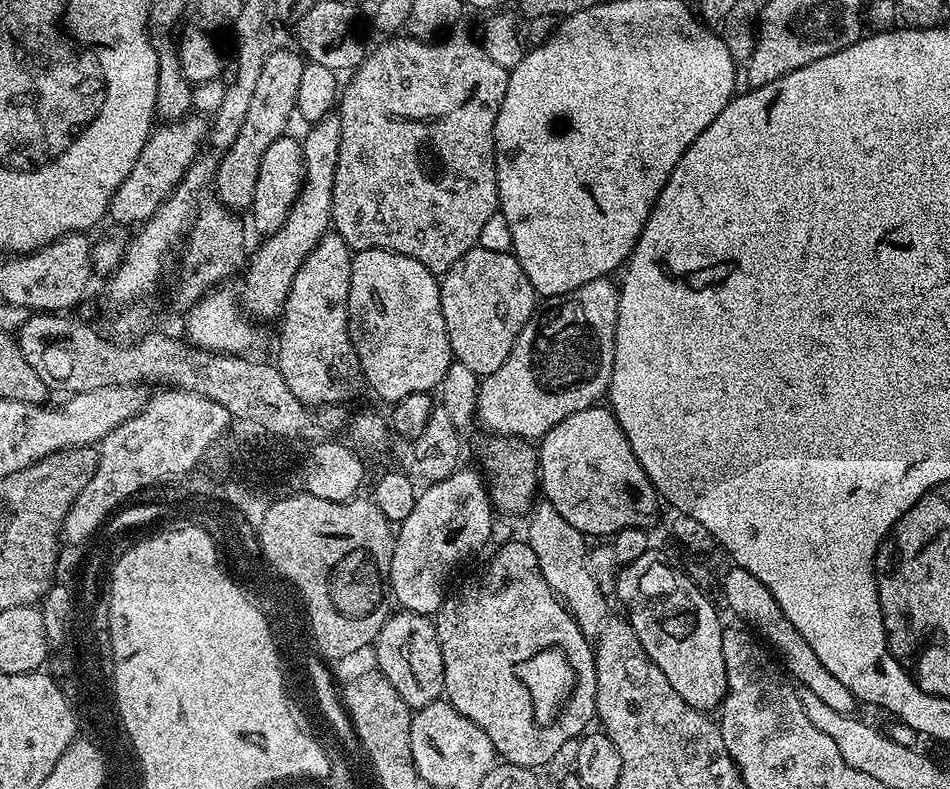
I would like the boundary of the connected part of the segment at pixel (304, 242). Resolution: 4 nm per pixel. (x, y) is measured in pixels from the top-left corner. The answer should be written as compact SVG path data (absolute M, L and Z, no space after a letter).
M329 114L313 123L308 130L309 132L302 136L304 184L300 187L300 194L288 209L288 217L281 228L272 235L263 237L259 241L261 244L256 249L251 249L242 272L244 285L238 288L238 299L243 311L257 321L275 321L281 315L290 294L290 286L294 282L294 274L298 274L302 262L329 231L332 222L334 170L338 164L338 150L342 142L340 117Z

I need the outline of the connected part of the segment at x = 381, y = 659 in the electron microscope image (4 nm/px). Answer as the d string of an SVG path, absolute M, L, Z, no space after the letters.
M396 610L389 615L376 636L375 667L402 694L402 702L413 710L437 703L444 696L444 663L442 646L431 615Z

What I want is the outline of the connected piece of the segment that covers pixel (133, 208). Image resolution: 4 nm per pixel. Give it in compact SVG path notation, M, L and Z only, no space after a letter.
M189 114L180 120L161 123L148 137L146 146L142 146L142 154L138 154L138 162L134 162L134 170L126 174L122 186L118 186L114 198L108 203L111 219L120 224L139 226L155 214L158 206L162 206L164 199L184 177L186 169L200 155L202 145L208 139L209 121L196 115Z

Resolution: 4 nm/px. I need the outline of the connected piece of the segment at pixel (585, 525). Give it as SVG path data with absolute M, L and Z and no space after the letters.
M593 406L570 414L570 418L562 418L539 441L538 451L538 488L543 499L549 500L554 510L585 537L612 538L627 528L648 530L657 523L661 504L657 490L638 458L634 458L634 450L630 450L630 442L611 408Z

